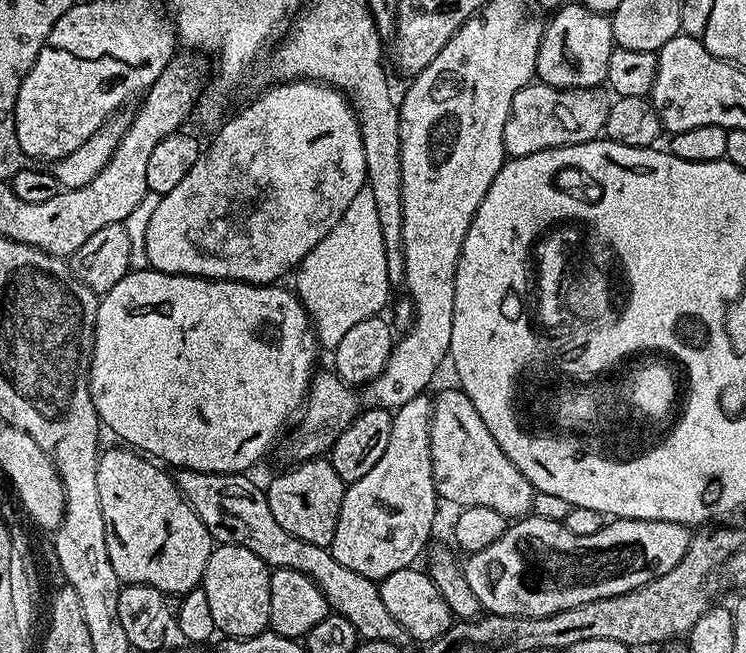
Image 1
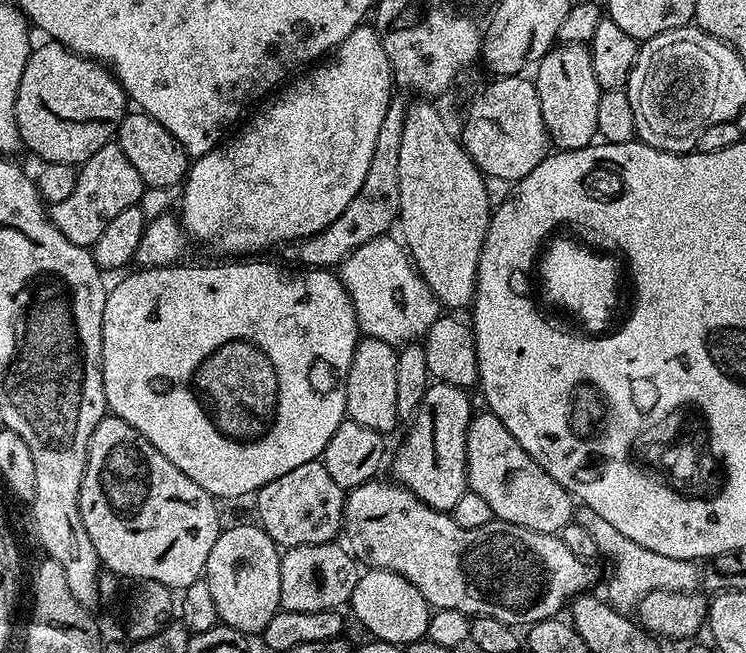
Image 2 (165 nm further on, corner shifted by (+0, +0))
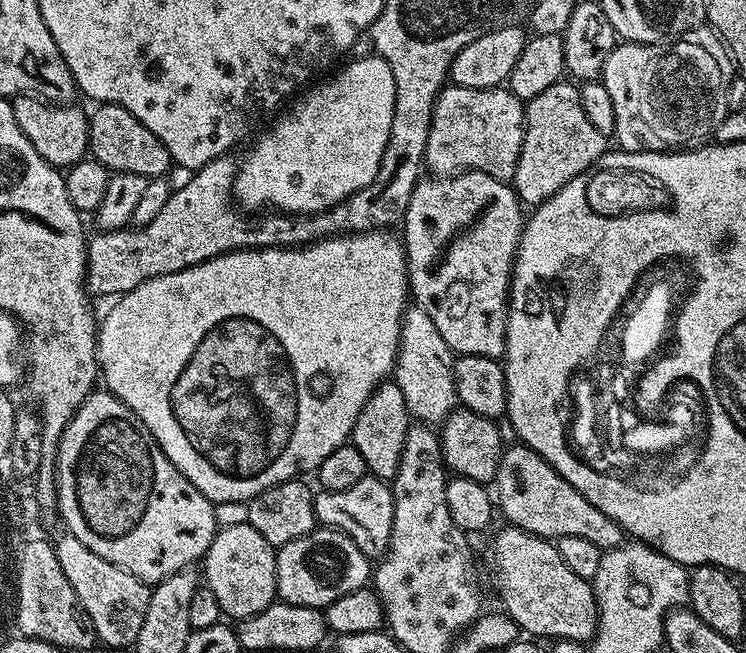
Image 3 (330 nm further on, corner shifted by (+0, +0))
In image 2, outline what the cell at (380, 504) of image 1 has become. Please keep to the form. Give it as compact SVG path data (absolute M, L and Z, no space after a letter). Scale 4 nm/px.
M429 383L426 394L407 425L408 433L392 460L395 483L403 484L426 506L436 512L451 513L458 498L469 491L466 438L474 415L469 393L460 387Z

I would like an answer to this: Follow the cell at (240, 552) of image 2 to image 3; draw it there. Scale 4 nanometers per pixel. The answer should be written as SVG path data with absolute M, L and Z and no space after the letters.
M246 522L217 531L202 561L202 580L214 590L225 617L233 616L236 622L245 620L266 610L277 599L276 553L277 549Z

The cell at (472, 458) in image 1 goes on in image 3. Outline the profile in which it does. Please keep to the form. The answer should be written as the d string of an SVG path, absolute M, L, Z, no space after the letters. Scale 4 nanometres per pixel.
M516 442L513 448L505 447L500 454L500 465L494 481L494 500L498 512L505 516L507 523L528 531L531 535L547 538L577 536L594 542L601 550L616 548L625 543L624 529L614 522L614 518L606 518L594 502L586 502L566 478L562 478L547 464L538 453L526 445Z

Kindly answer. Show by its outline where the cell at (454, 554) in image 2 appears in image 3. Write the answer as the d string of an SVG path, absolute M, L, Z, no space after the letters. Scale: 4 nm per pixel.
M369 474L362 478L362 482L354 482L354 486L349 486L346 490L320 490L315 493L315 497L316 518L323 527L339 528L345 532L364 556L383 557L388 550L394 522L394 498L389 481L379 480L377 476Z

